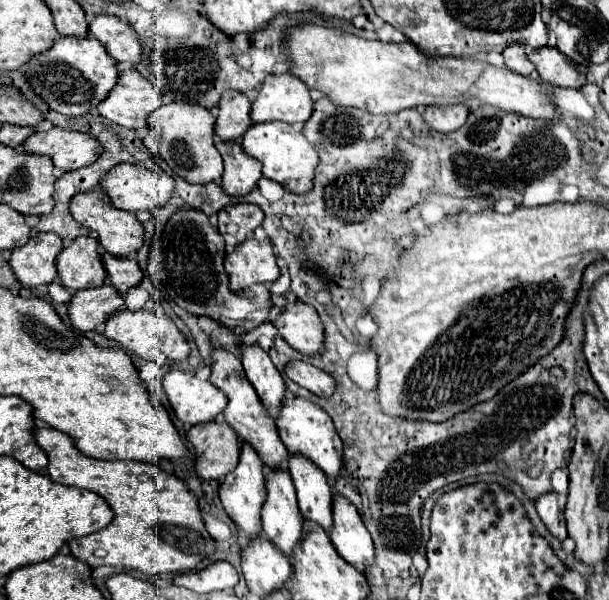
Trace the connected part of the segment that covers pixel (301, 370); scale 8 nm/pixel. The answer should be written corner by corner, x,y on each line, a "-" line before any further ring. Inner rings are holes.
289,361
285,367
285,375
317,397
331,397
335,393
335,379
305,361

